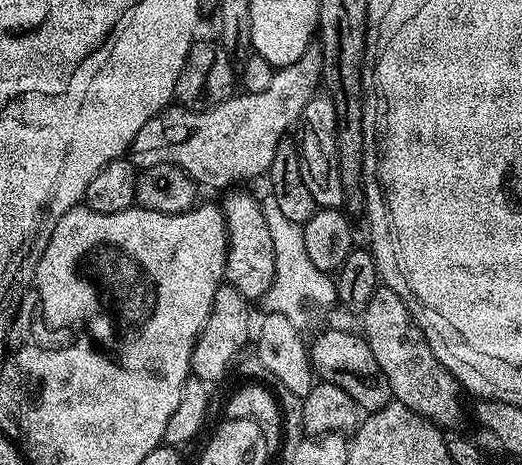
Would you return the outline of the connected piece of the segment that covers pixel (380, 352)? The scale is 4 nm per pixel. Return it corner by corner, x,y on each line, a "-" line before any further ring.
379,285
372,292
372,300
362,309
360,315
362,328
360,334
365,338
380,372
387,378
393,401
407,406
422,418
429,418
439,427
447,428
458,418
458,394
460,387
444,366
436,360
432,348
428,348
428,340
424,340
422,326
415,315
410,313
392,288

